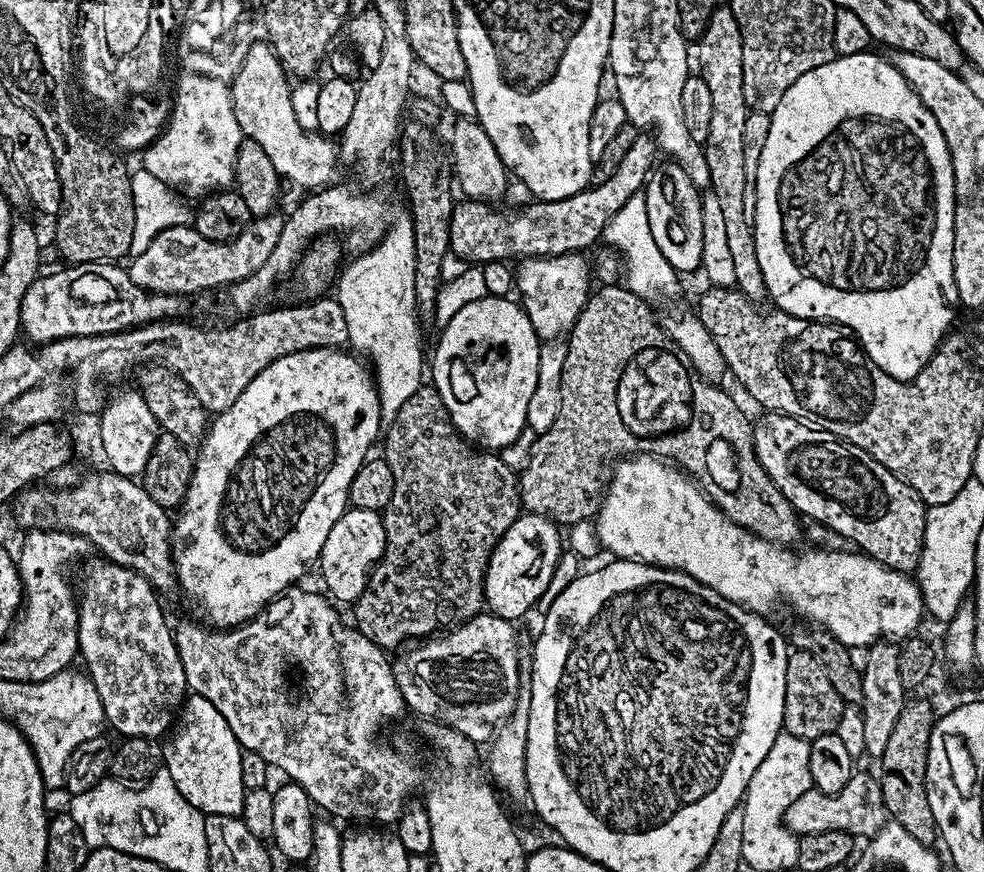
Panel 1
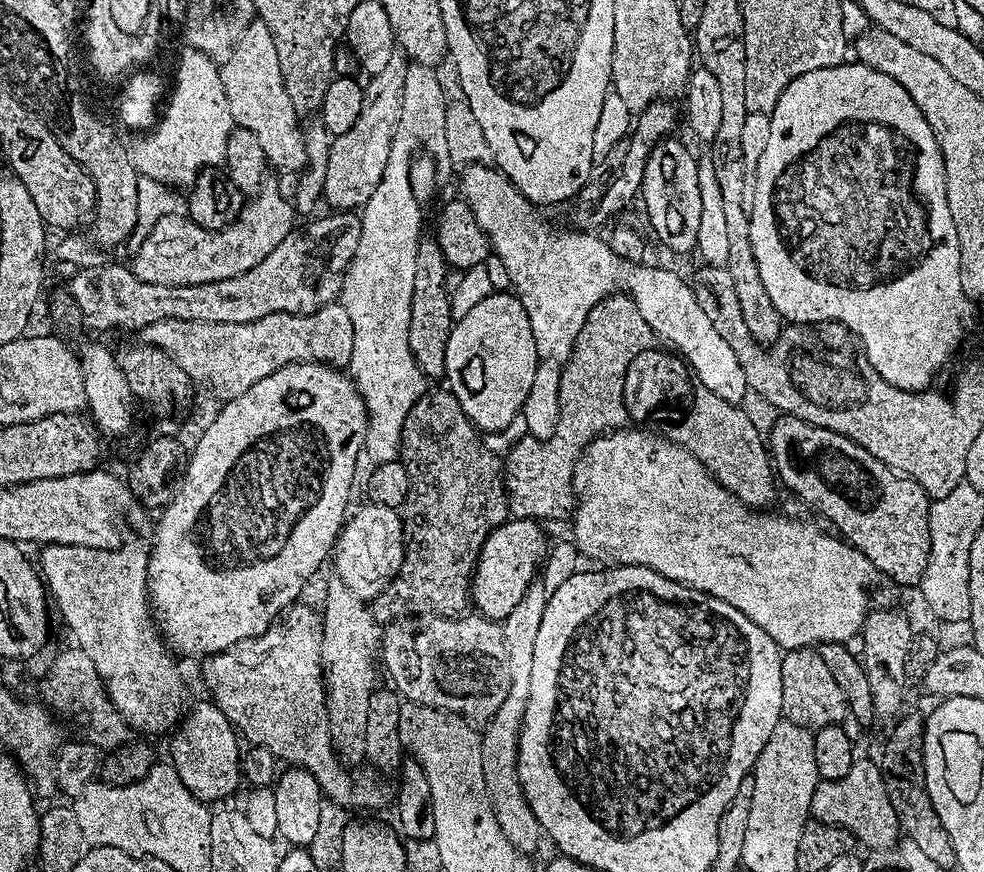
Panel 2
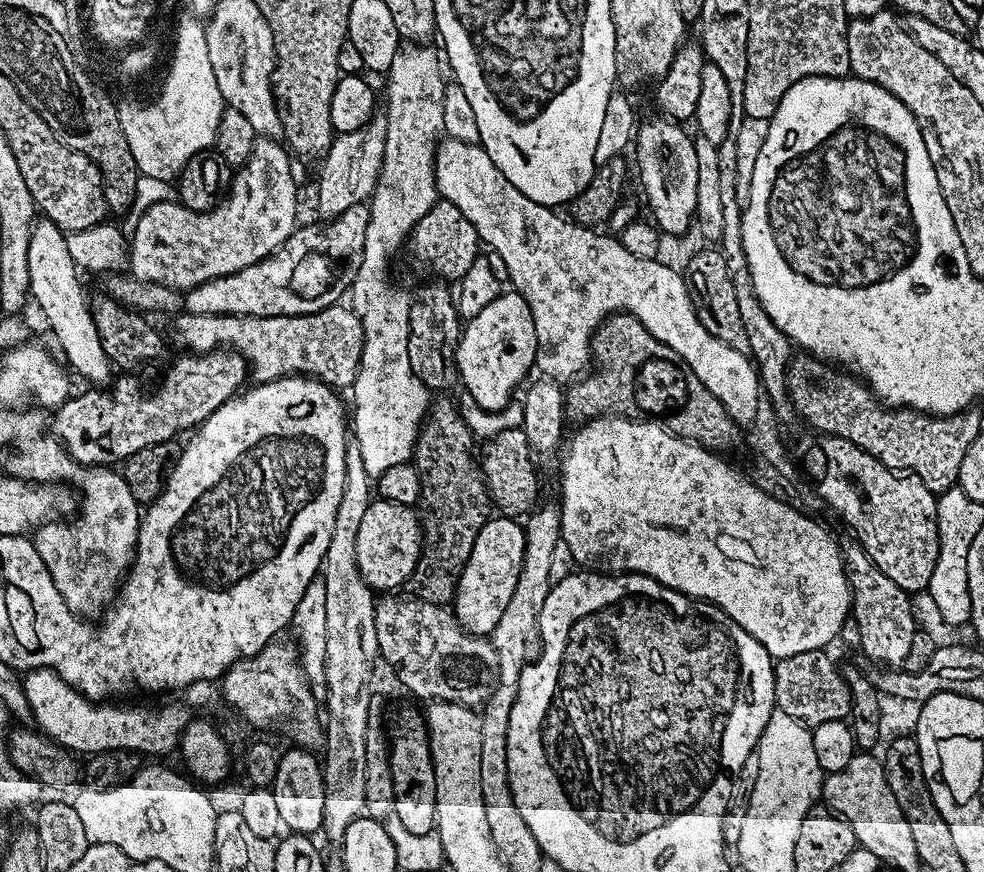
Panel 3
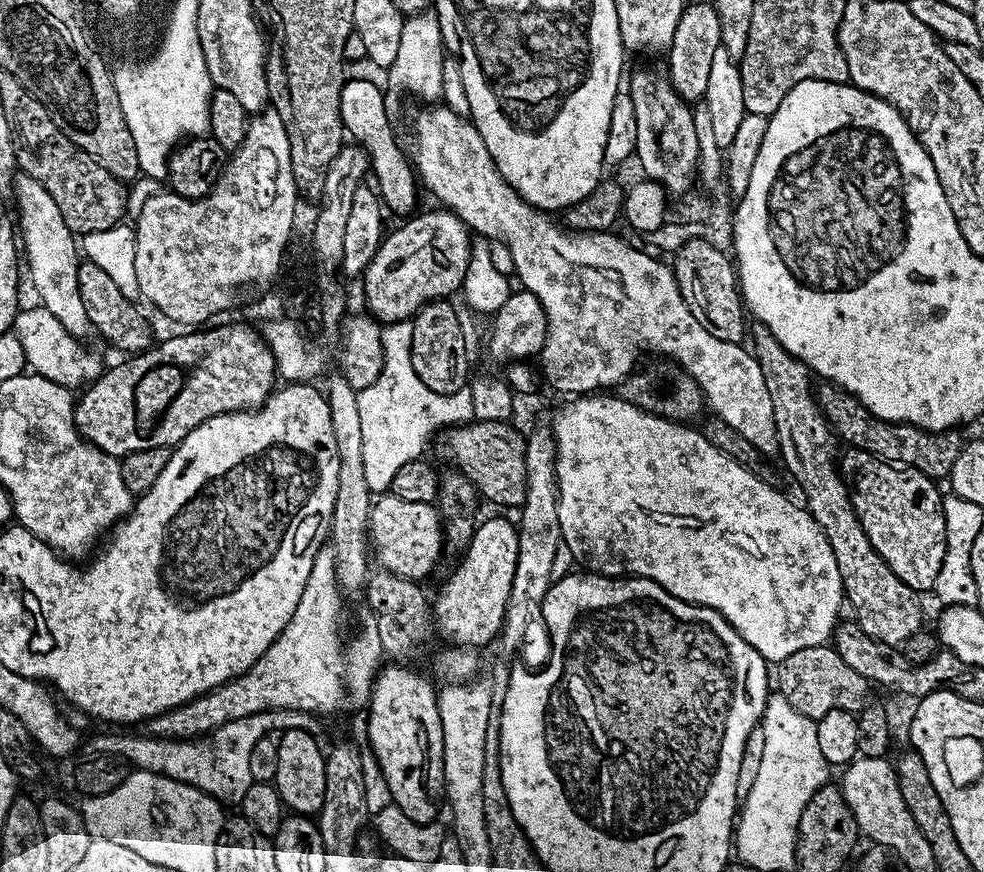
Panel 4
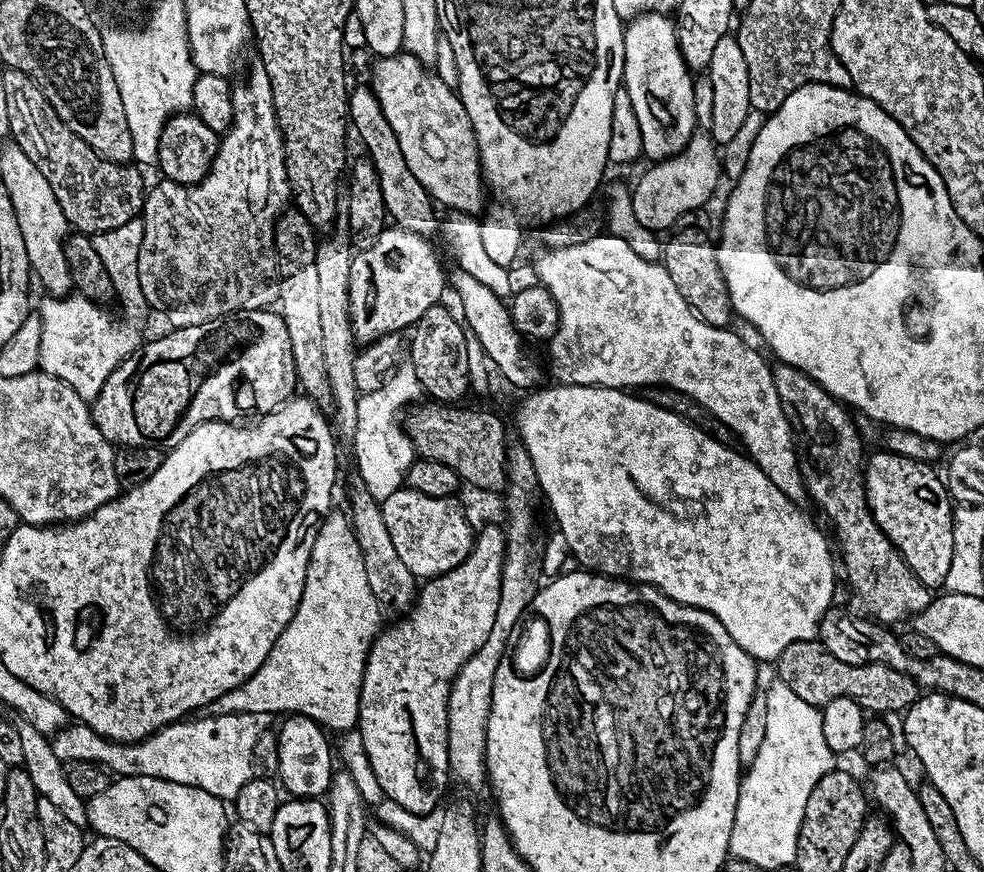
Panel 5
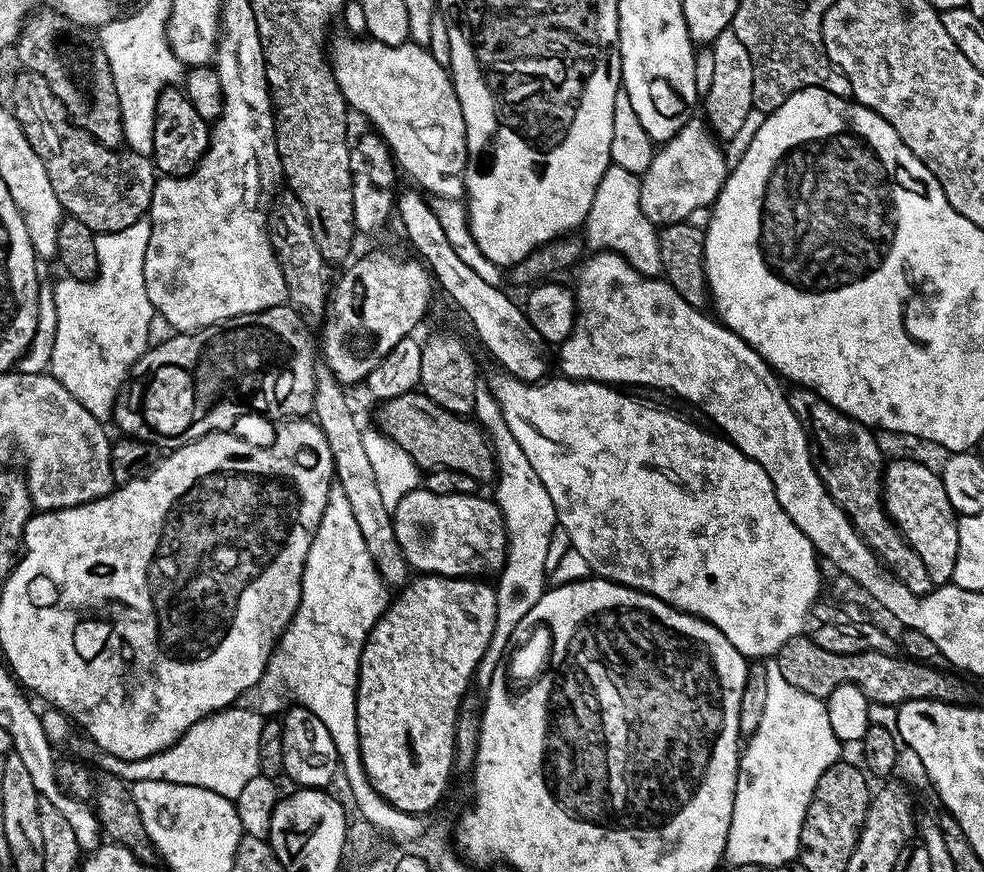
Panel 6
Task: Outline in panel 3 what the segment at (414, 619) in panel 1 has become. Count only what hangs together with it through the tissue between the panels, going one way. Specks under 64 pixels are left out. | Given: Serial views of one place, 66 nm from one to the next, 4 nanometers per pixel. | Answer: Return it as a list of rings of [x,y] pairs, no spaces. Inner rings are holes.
[[[431,401],[430,411],[416,439],[414,463],[420,475],[418,515],[422,525],[422,547],[418,566],[412,571],[410,588],[422,600],[448,606],[453,603],[460,575],[470,558],[470,550],[474,550],[474,538],[478,538],[478,530],[482,530],[490,518],[488,484],[484,481],[477,453],[472,453],[472,432],[450,401]]]

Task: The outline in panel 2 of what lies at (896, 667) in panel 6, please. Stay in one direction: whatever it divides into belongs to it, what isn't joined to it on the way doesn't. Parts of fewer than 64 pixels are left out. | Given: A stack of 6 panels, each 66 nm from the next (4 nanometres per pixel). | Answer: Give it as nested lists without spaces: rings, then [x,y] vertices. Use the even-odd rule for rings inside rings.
[[[815,647],[793,648],[780,657],[782,666],[782,713],[783,719],[800,728],[815,730],[831,724],[840,724],[848,716],[848,703],[838,690],[838,682],[830,674],[826,662],[822,662]]]

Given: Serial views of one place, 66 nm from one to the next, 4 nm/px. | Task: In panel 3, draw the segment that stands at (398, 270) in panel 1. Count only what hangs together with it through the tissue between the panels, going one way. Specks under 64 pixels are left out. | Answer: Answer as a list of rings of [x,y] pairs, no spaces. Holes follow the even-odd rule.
[[[424,42],[401,43],[400,48],[394,54],[394,62],[389,66],[386,73],[386,79],[388,79],[388,108],[386,108],[388,125],[386,126],[384,161],[381,164],[380,177],[377,179],[375,192],[373,192],[370,197],[370,226],[368,226],[366,230],[366,246],[364,247],[362,266],[356,271],[356,277],[352,280],[354,293],[356,292],[357,298],[360,299],[358,315],[362,322],[362,330],[364,331],[364,349],[362,350],[362,358],[360,359],[360,372],[356,376],[356,381],[350,389],[350,395],[352,395],[352,404],[350,400],[350,428],[354,433],[354,439],[361,451],[366,474],[371,478],[378,478],[382,474],[386,474],[386,470],[390,470],[390,466],[407,464],[413,459],[416,451],[416,439],[430,411],[430,389],[414,374],[414,370],[410,366],[410,354],[408,353],[408,306],[410,296],[409,293],[404,293],[398,285],[392,284],[392,276],[388,273],[388,267],[392,264],[392,255],[394,255],[403,244],[405,247],[406,241],[411,237],[412,227],[419,222],[422,214],[426,214],[426,210],[430,210],[430,206],[436,204],[438,199],[436,190],[436,146],[441,139],[444,126],[442,122],[442,98],[444,97],[446,77],[444,77],[445,69],[442,67],[441,53],[437,51],[437,49],[436,53],[434,49],[427,48],[428,46],[429,45]]]

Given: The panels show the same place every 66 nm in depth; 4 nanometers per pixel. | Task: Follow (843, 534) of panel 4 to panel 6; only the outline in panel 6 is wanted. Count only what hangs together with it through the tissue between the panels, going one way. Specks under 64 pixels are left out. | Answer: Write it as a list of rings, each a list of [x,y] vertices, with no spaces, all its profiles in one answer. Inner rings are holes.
[[[793,387],[788,392],[788,401],[798,422],[802,422],[810,437],[810,444],[818,461],[816,469],[826,490],[852,519],[860,537],[872,547],[885,568],[893,572],[911,592],[919,596],[931,592],[934,585],[930,574],[926,574],[926,566],[922,566],[922,558],[914,554],[914,550],[884,509],[886,459],[880,453],[880,444],[876,441],[877,433],[867,424],[860,424],[845,412],[840,412],[810,388]]]

